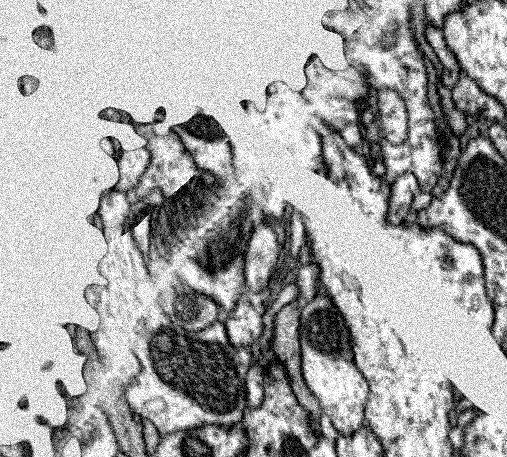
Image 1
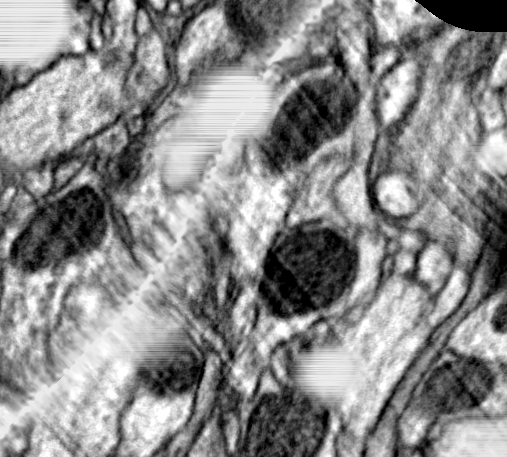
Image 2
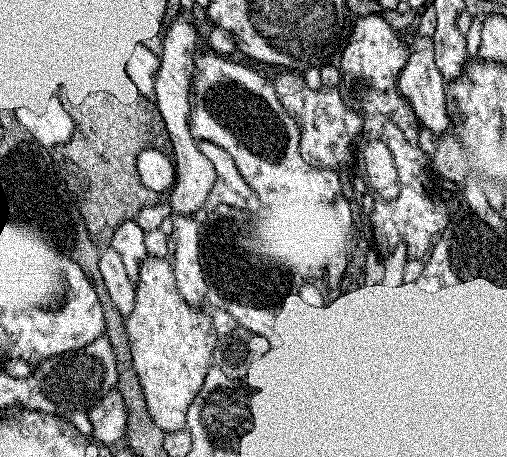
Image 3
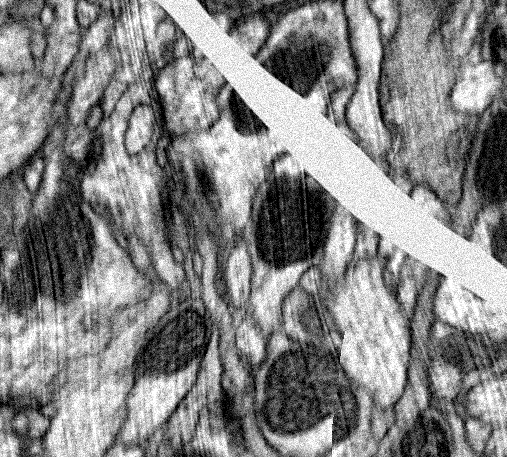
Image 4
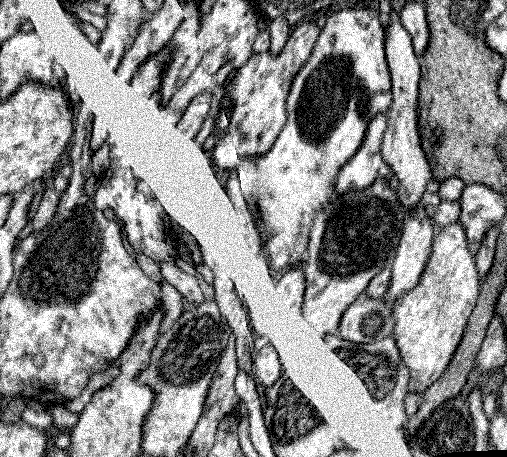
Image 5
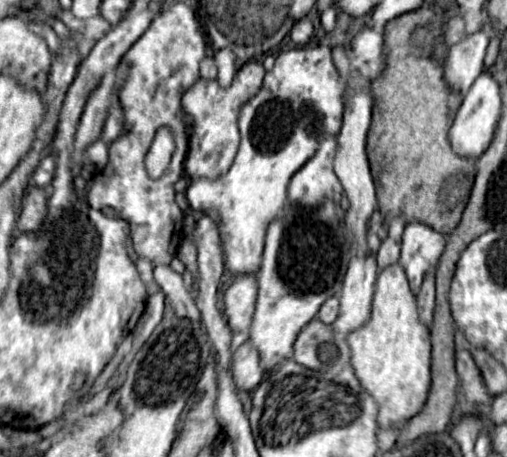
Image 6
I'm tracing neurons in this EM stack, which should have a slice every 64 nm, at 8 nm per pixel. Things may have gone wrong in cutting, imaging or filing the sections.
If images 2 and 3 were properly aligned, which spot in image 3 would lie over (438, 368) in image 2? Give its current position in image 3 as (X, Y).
(102, 358)

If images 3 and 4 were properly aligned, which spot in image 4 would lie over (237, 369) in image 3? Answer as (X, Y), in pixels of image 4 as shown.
(307, 330)

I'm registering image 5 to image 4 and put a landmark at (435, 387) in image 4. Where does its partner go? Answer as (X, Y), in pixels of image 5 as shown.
(471, 375)

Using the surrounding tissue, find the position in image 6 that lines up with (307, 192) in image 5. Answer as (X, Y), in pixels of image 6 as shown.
(264, 196)

